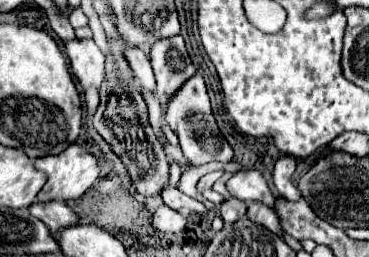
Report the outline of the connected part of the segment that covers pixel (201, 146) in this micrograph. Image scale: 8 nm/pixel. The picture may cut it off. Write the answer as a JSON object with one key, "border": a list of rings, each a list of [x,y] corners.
{"border":[[[196,73],[178,90],[174,96],[174,102],[170,102],[170,106],[166,110],[166,122],[174,130],[174,134],[178,136],[184,158],[190,164],[208,164],[212,160],[218,160],[218,162],[232,162],[234,160],[234,150],[222,138],[222,134],[216,126],[206,84],[199,73]]]}

